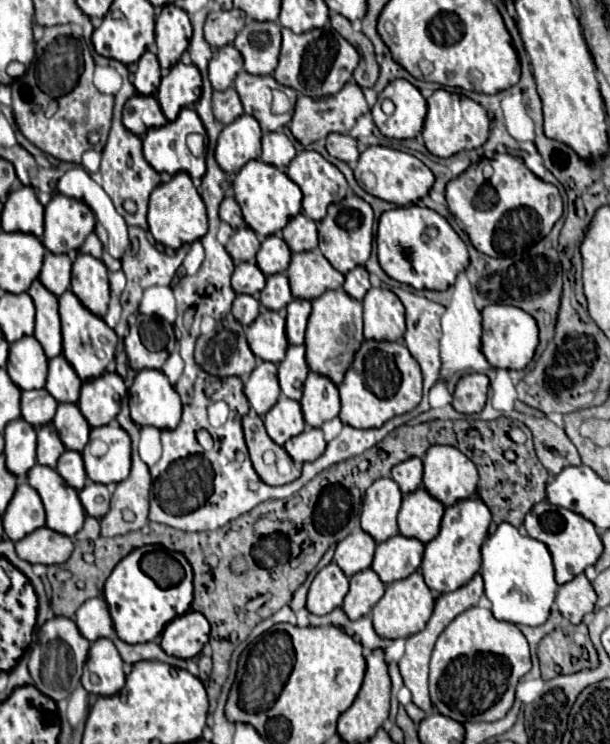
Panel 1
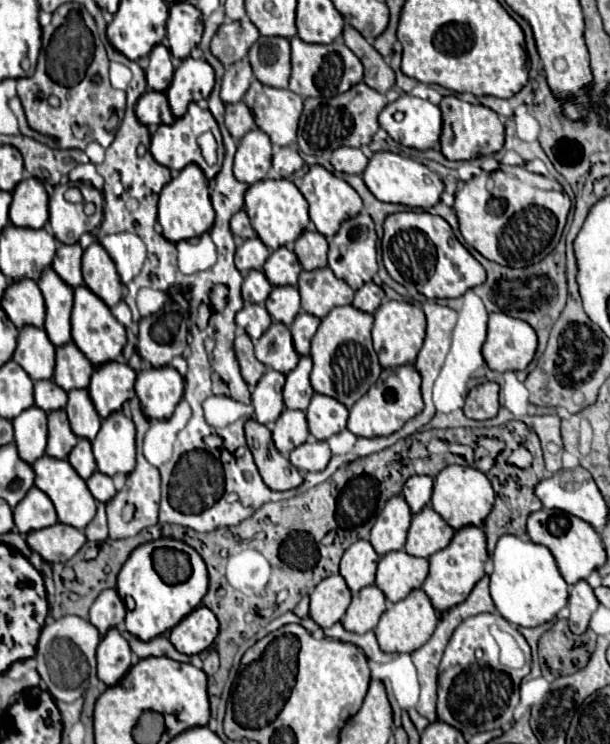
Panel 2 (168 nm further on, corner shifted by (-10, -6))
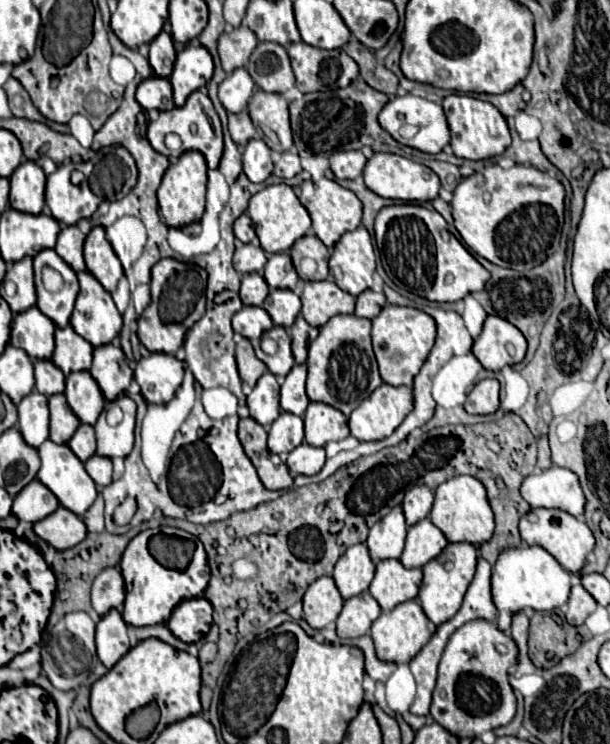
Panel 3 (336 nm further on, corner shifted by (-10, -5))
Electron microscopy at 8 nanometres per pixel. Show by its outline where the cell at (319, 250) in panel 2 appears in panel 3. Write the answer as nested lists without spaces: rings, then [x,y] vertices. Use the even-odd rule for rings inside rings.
[[[305,234],[303,238],[299,238],[291,248],[291,258],[293,258],[293,266],[297,268],[297,272],[303,280],[325,280],[329,276],[329,266],[327,266],[329,252],[315,234]],[[303,258],[311,258],[317,264],[317,270],[313,274],[303,272],[303,268],[301,268]]]

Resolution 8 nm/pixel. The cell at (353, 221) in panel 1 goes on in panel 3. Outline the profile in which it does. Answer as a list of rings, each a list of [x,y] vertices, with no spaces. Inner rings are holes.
[[[363,224],[351,232],[345,232],[335,244],[329,258],[329,272],[335,284],[351,296],[359,296],[371,286],[371,276],[375,272],[375,250]]]

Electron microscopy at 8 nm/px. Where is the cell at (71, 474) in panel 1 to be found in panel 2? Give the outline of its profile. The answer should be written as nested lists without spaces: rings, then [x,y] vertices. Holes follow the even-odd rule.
[[[79,439],[79,443],[73,447],[73,451],[71,451],[71,455],[67,457],[67,461],[73,465],[73,469],[75,469],[83,479],[89,479],[89,477],[93,475],[93,471],[97,469],[89,439]]]

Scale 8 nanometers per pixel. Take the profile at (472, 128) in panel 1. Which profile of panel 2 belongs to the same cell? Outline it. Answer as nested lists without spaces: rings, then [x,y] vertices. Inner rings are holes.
[[[455,95],[443,97],[439,103],[439,109],[443,113],[443,133],[441,133],[441,151],[449,161],[463,161],[463,159],[475,159],[483,155],[497,153],[505,143],[505,129],[499,121],[497,113],[489,107],[465,103],[457,99]]]

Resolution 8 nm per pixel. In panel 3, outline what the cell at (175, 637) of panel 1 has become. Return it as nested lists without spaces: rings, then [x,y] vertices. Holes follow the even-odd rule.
[[[205,598],[183,600],[171,614],[167,626],[175,638],[197,644],[201,642],[213,624],[213,608]]]

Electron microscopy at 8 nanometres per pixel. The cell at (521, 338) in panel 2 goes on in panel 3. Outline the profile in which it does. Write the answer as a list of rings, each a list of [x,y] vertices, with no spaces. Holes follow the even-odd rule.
[[[489,316],[483,332],[473,342],[473,354],[485,370],[499,372],[503,366],[519,364],[525,358],[527,340],[523,332],[501,316]]]

